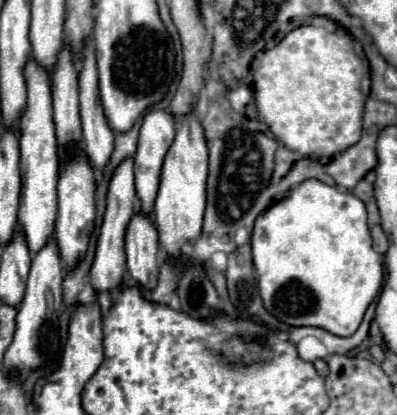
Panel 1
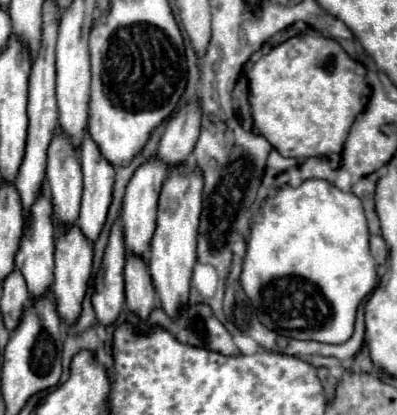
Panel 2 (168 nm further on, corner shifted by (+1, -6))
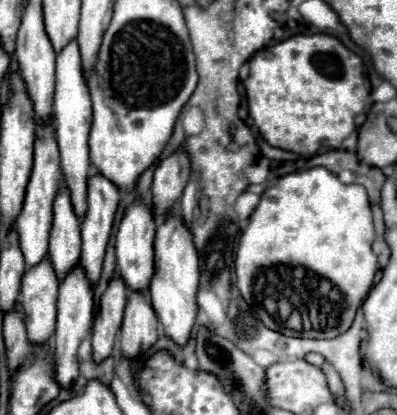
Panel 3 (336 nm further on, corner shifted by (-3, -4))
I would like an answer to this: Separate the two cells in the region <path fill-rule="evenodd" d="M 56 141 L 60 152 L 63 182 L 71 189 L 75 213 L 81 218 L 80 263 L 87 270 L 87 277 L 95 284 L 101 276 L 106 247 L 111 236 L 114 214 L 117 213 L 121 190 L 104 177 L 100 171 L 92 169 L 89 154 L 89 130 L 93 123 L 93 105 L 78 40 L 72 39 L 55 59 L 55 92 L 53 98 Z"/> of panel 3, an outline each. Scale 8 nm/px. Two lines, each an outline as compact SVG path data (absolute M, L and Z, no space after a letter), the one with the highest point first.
M72 39L60 51L55 59L55 92L53 98L53 116L55 116L56 141L60 152L63 182L71 189L71 198L75 204L75 213L84 217L87 210L87 181L92 173L89 154L89 130L93 123L93 105L87 78L84 75L83 61L78 40Z
M92 169L87 181L87 210L85 210L84 217L81 217L80 263L83 264L83 269L87 270L87 277L91 278L93 284L99 281L98 279L101 276L105 251L111 236L119 198L121 198L120 188L113 181L104 177L100 171Z

